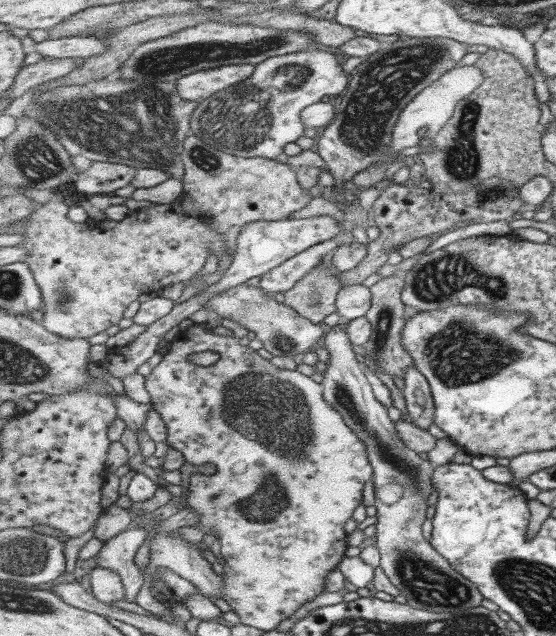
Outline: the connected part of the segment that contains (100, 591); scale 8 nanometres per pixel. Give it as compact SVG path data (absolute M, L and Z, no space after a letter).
M97 566L89 573L92 576L92 586L94 596L97 596L102 602L118 602L118 600L126 600L128 590L124 579L118 571L114 569Z

